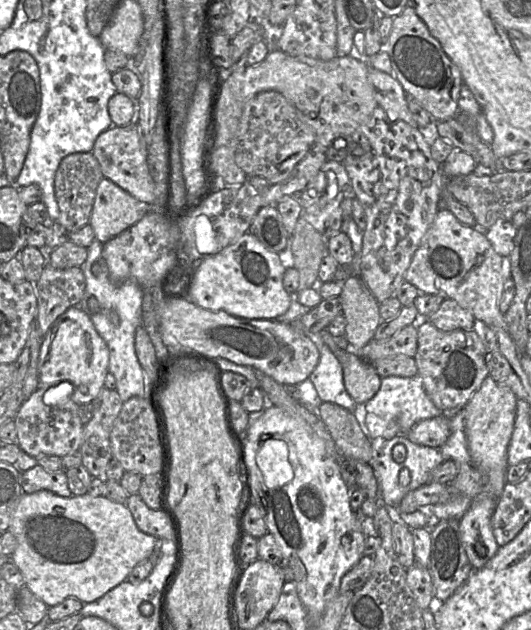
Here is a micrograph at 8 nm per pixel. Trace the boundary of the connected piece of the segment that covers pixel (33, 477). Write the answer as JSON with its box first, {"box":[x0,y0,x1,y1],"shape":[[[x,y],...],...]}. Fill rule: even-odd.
{"box":[21,465,72,497],"shape":[[[36,465],[21,473],[21,487],[27,494],[48,490],[62,497],[72,496],[64,469],[49,471]]]}

